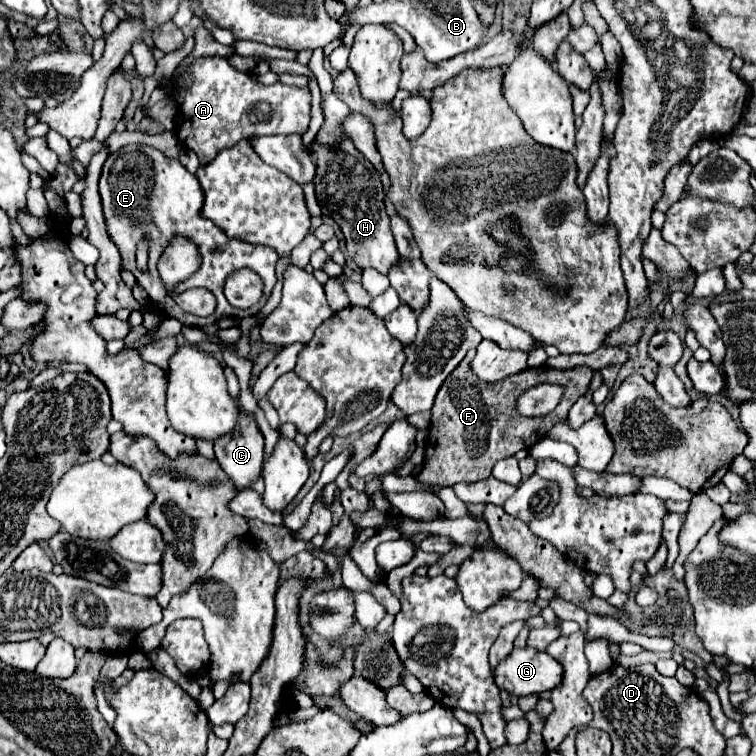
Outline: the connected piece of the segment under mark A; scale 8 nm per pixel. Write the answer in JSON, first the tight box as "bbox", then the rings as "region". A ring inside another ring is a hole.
{"bbox":[179,57,309,165],"region":[[[223,57],[197,59],[187,73],[193,77],[193,85],[185,93],[181,105],[179,139],[185,147],[197,153],[201,165],[211,163],[219,151],[233,147],[247,135],[303,135],[309,129],[309,89],[283,83],[261,85],[251,73],[241,73],[233,69]]]}

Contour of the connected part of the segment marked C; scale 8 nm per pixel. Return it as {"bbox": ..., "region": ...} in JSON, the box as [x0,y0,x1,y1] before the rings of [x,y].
{"bbox":[215,407,263,489],"region":[[[239,407],[239,423],[231,435],[215,439],[215,459],[233,479],[237,489],[249,487],[261,475],[263,435],[257,421]]]}

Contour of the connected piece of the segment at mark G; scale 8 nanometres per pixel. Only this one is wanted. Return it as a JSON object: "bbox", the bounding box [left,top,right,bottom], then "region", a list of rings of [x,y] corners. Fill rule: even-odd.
{"bbox":[495,647,563,697],"region":[[[531,647],[513,649],[513,653],[497,665],[495,683],[499,689],[517,697],[539,695],[563,683],[563,667],[545,651]]]}

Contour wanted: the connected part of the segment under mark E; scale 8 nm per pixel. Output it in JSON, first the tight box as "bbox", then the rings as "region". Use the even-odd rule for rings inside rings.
{"bbox":[99,143,277,325],"region":[[[131,143],[121,147],[119,151],[111,153],[103,165],[103,173],[101,173],[101,181],[99,181],[99,193],[103,199],[103,215],[107,221],[107,231],[111,235],[111,239],[115,241],[115,245],[119,247],[121,259],[123,259],[123,267],[127,267],[137,283],[149,293],[151,301],[155,303],[155,307],[167,315],[167,317],[175,317],[185,325],[211,325],[215,323],[219,317],[229,315],[229,317],[253,317],[269,299],[271,289],[277,283],[277,275],[275,275],[275,265],[277,265],[277,253],[271,247],[263,247],[263,245],[251,245],[251,243],[243,243],[237,239],[229,239],[227,235],[223,235],[223,231],[219,231],[219,227],[215,227],[215,223],[211,223],[209,219],[199,215],[199,209],[203,205],[203,191],[201,185],[197,181],[197,177],[193,173],[189,173],[179,159],[171,159],[165,153],[161,153],[155,147],[149,145],[141,145],[141,143]],[[173,233],[183,233],[189,235],[201,251],[203,257],[203,265],[201,269],[189,277],[185,283],[181,283],[175,293],[183,293],[187,289],[193,287],[205,287],[209,289],[215,299],[217,299],[217,309],[209,315],[209,317],[197,317],[191,313],[185,313],[173,297],[167,295],[165,285],[161,283],[161,277],[157,273],[157,259],[161,257],[163,249],[167,247],[167,241]],[[143,235],[149,235],[149,267],[147,271],[139,271],[137,263],[135,263],[135,249],[137,243]],[[239,269],[251,269],[255,271],[261,279],[263,279],[263,297],[249,309],[237,309],[231,307],[229,301],[223,295],[223,285],[225,279],[231,271],[239,271]]]}

